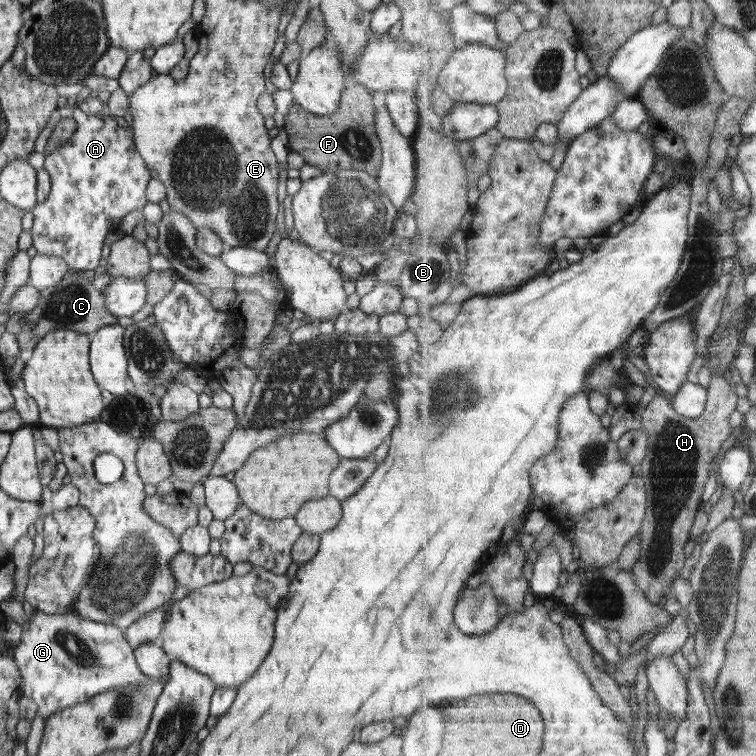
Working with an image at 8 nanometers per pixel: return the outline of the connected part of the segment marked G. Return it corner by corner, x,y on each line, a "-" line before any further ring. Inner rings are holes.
34,608
28,624
23,626
14,658
22,677
22,692
38,705
37,714
44,720
112,687
151,682
140,672
124,631
114,625
82,619
74,612
45,614

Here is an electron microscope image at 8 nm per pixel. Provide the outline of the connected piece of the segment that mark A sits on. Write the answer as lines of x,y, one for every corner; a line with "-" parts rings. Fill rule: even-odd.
75,104
54,110
42,130
34,151
46,156
44,168
50,175
51,189
46,201
32,209
33,246
37,254
62,258
70,272
99,271
107,251
104,240
108,233
119,228
128,212
142,210
148,202
146,189
151,172
136,150
132,128
120,127
113,116
86,114
-
66,117
76,122
74,134
58,150
46,151
54,128

